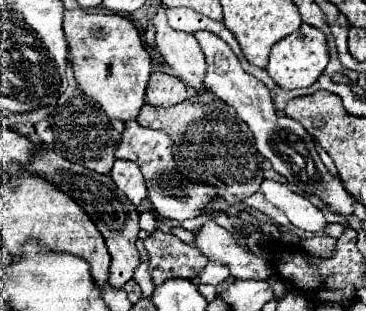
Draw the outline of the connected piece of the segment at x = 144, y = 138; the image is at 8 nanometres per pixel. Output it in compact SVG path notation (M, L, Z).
M127 121L125 131L121 135L121 143L117 147L117 159L127 159L141 167L145 183L147 183L149 199L161 217L185 221L185 219L197 217L201 213L201 209L211 199L215 199L217 193L215 193L215 189L211 189L211 185L187 183L187 179L181 177L179 171L175 171L171 145L173 145L173 141L171 141L171 137L167 137L167 133L155 131L155 129L143 129L141 125L137 125L137 121Z

